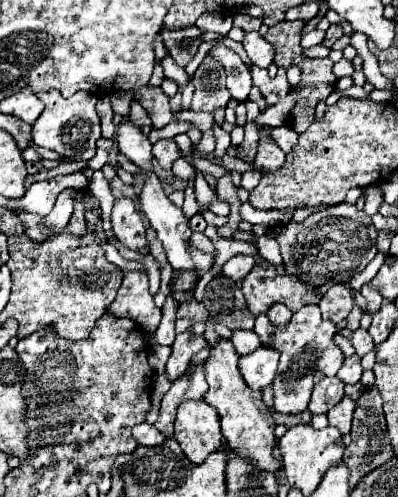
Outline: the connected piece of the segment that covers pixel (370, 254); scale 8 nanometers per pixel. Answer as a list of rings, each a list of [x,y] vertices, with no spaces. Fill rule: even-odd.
[[[349,203],[311,213],[303,223],[289,221],[281,235],[277,235],[287,273],[295,273],[301,281],[311,281],[311,285],[317,287],[327,281],[349,283],[355,273],[361,273],[367,263],[373,261],[377,253],[375,241],[377,229],[373,227],[371,217]]]

